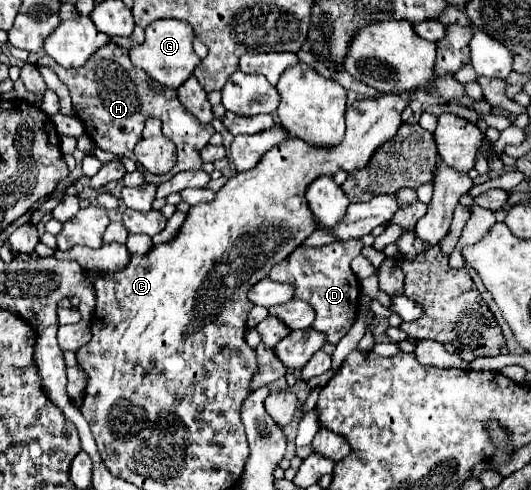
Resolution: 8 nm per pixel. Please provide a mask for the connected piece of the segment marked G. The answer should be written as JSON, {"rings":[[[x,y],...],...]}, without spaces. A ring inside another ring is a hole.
{"rings":[[[157,19],[145,27],[145,41],[129,51],[131,63],[143,69],[153,81],[159,81],[165,87],[177,89],[187,77],[193,75],[195,67],[199,65],[199,57],[193,51],[195,33],[193,27],[179,19]]]}

